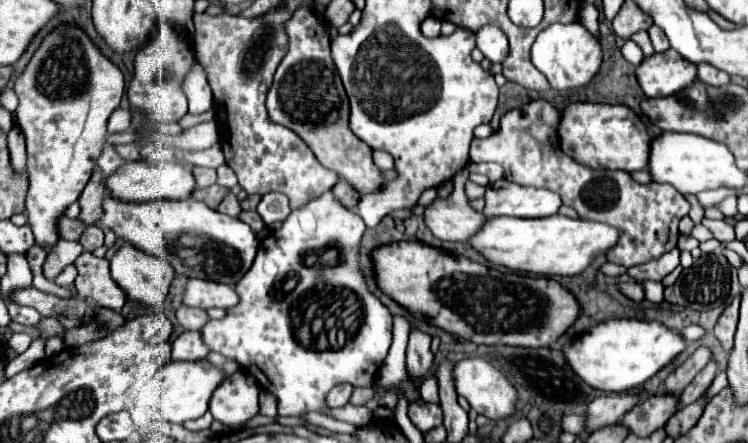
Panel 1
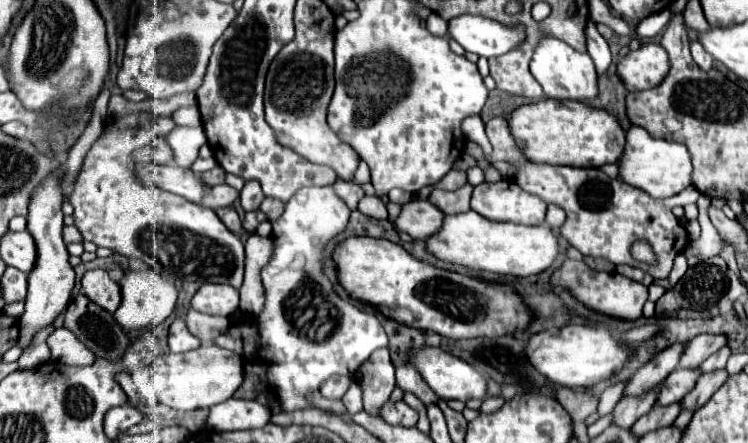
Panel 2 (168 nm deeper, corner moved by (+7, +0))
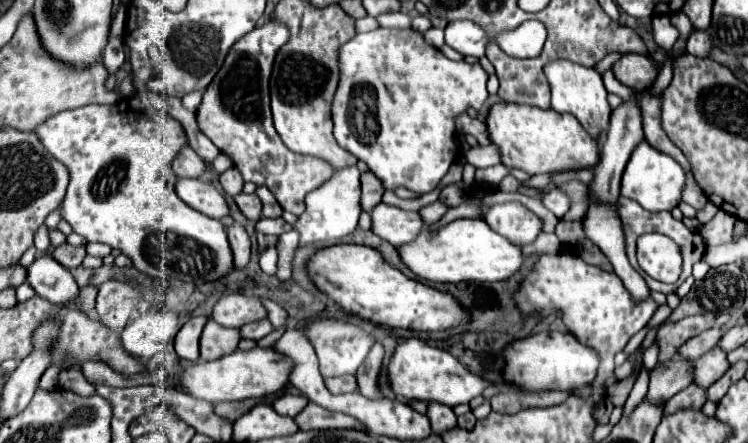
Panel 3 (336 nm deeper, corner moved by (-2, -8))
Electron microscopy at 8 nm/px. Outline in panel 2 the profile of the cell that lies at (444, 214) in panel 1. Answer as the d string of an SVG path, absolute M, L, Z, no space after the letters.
M411 200L403 204L401 214L395 218L393 226L395 230L409 234L411 238L425 240L441 228L443 218L443 212L429 200Z

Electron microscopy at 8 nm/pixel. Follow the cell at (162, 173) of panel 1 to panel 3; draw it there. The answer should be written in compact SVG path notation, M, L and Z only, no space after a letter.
M178 178L176 182L176 194L194 210L210 216L210 218L222 218L228 214L228 204L222 198L222 194L212 186L198 178Z

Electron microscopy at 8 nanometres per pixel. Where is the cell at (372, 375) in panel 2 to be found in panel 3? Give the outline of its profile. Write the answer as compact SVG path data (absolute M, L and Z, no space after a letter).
M378 344L376 348L372 348L372 354L368 354L368 358L364 360L364 366L360 366L360 370L356 372L360 394L368 398L376 398L376 400L384 398L380 392L380 382L378 382L382 360L384 360L384 346Z

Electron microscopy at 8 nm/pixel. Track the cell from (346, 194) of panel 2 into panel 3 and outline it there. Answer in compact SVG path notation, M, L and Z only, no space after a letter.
M372 172L362 174L362 196L360 196L360 204L364 212L372 212L376 204L380 204L384 194L384 188L380 186L380 182L376 180L376 176Z

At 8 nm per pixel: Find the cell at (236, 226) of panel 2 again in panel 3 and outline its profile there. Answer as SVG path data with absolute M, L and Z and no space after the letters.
M234 222L232 226L226 228L226 234L230 238L236 268L244 268L250 260L250 238L248 238L244 226L240 222Z

